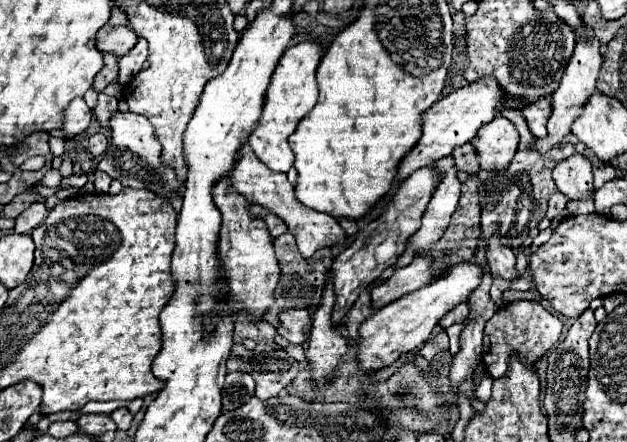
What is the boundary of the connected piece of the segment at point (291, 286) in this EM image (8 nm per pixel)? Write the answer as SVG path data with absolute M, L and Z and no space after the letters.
M283 233L279 237L273 239L273 247L275 247L275 253L277 253L277 259L279 259L279 267L281 267L281 279L279 279L279 285L277 285L277 291L275 291L275 305L265 313L265 321L271 323L273 327L279 327L279 313L287 311L287 309L299 309L299 307L309 307L309 301L315 301L315 299L321 299L321 293L323 293L323 285L325 285L325 273L331 269L333 265L333 255L331 255L331 247L325 247L325 249L319 249L315 251L313 257L309 259L303 259L303 255L299 255L299 249L297 249L297 243L295 243L295 237L291 233Z

